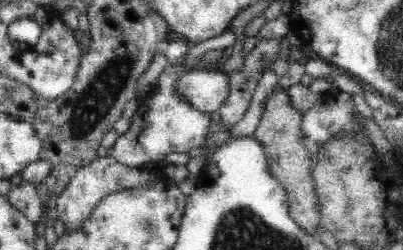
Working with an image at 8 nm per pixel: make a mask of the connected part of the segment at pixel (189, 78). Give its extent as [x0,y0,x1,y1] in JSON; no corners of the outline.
[177,69,230,115]

